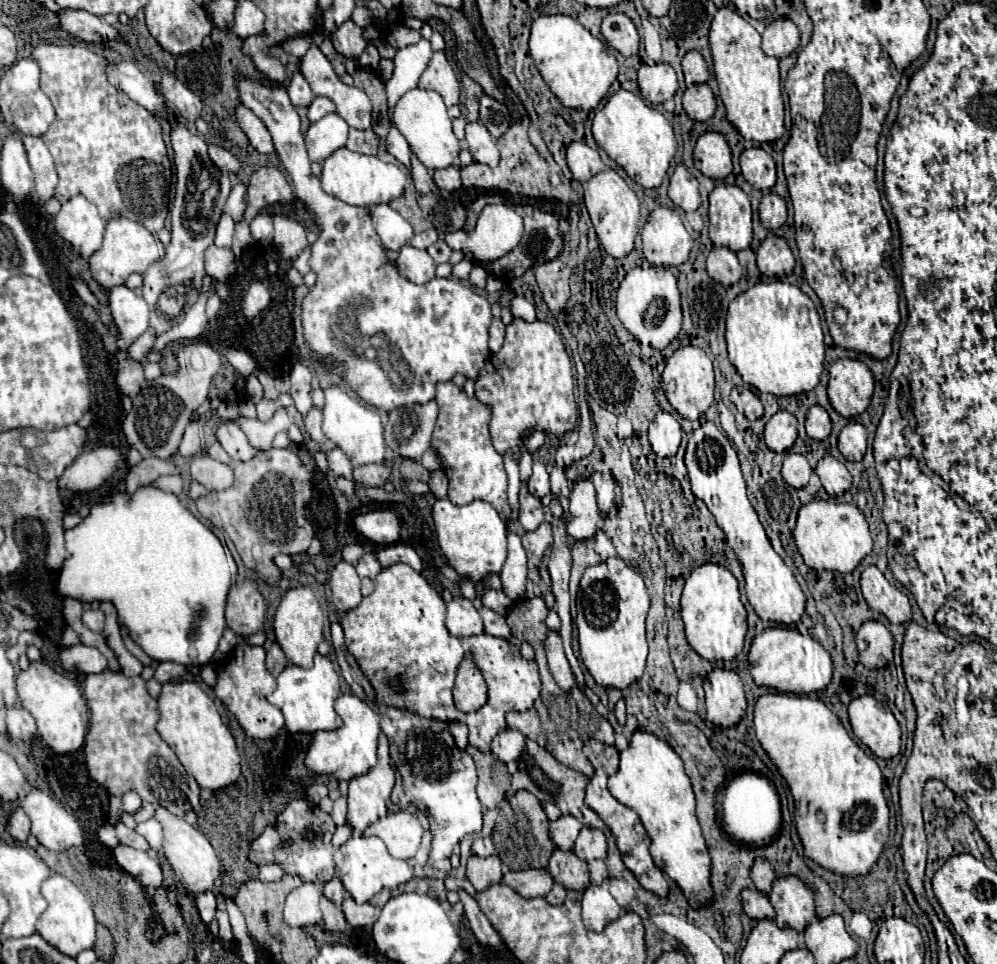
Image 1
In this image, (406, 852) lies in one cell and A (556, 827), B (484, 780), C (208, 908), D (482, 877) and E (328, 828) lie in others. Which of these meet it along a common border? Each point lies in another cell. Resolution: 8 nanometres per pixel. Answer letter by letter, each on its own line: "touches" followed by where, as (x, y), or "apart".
A: apart
B: apart
C: apart
D: apart
E: apart

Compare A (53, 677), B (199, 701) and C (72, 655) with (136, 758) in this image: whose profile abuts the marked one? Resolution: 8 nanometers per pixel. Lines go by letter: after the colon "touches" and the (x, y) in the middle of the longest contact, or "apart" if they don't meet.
A: touches (89, 714)
B: touches (165, 741)
C: touches (96, 672)

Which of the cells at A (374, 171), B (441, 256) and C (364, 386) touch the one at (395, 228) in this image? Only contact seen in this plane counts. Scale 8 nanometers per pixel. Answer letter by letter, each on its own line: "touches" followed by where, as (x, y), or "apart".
A: touches (378, 204)
B: apart
C: touches (375, 230)

